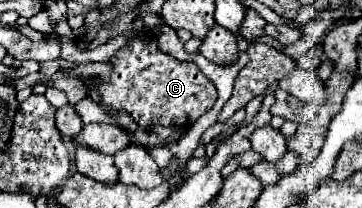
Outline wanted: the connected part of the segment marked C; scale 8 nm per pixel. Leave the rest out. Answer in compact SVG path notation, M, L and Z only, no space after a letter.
M135 36L127 44L127 48L123 48L121 52L115 54L113 64L115 64L115 68L113 68L113 74L111 74L111 82L101 82L103 104L107 104L111 108L125 108L135 118L135 122L143 128L147 128L151 122L163 124L163 126L175 126L175 128L185 126L187 128L199 116L203 116L207 110L211 110L215 100L217 100L217 90L215 90L213 82L201 74L197 64L195 62L181 62L181 60L161 52L157 48L157 40L153 36L147 36L147 38L137 38Z

